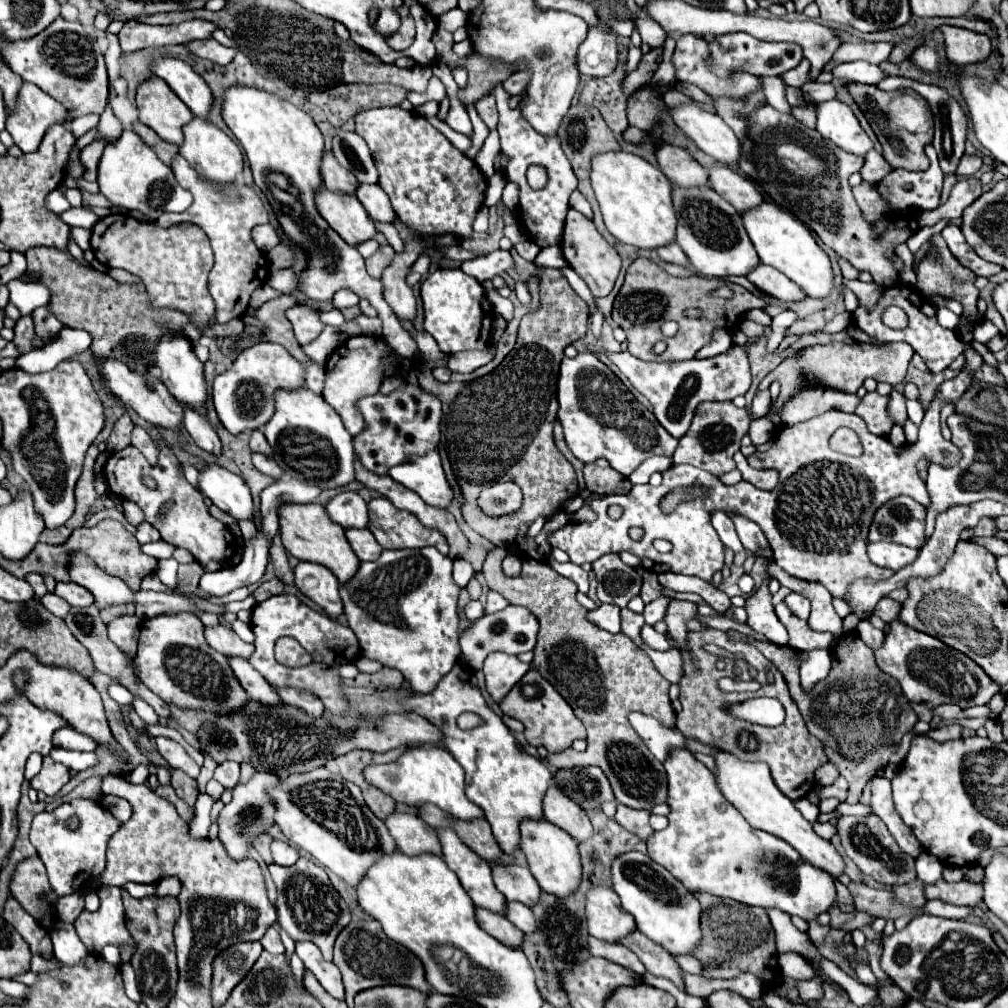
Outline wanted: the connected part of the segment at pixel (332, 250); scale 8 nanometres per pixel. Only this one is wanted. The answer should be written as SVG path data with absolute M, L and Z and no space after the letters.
M234 86L226 90L222 118L244 148L254 182L266 194L274 214L278 216L282 232L308 256L308 268L298 274L294 290L316 302L332 300L332 296L342 288L356 292L376 308L383 324L381 336L394 348L394 352L418 362L422 358L418 344L386 304L382 296L382 282L368 276L360 252L330 230L330 224L316 212L314 194L322 188L320 162L324 156L324 138L314 120L290 102L248 86Z

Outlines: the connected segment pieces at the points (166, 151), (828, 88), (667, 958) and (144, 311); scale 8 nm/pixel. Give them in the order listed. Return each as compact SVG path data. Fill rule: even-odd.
M134 122L134 132L158 154L158 158L164 162L164 164L172 164L174 156L178 156L178 146L176 144L170 144L170 142L164 142L152 128L144 126L142 122Z
M808 82L801 88L806 103L820 103L835 98L835 88L830 83Z
M636 930L628 938L624 938L622 944L626 948L630 948L640 958L640 962L646 966L646 970L650 974L668 978L680 990L686 990L686 984L684 984L684 978L682 978L684 970L680 968L680 964L670 954L666 954L666 950L662 950L660 946L654 946L654 942L650 942L650 938L646 938L642 932Z
M32 248L26 252L26 260L28 260L26 274L38 274L40 276L38 282L50 290L50 302L48 302L50 314L54 314L68 328L80 328L80 330L86 330L92 334L90 352L96 362L102 362L106 358L118 358L120 362L130 366L130 370L134 370L136 374L148 374L152 368L152 354L154 354L160 338L168 332L180 334L182 328L188 324L188 316L178 310L150 308L148 300L146 300L148 298L146 288L142 284L118 284L108 274L104 274L92 266L80 264L68 252L60 252L60 250L52 250L52 248ZM160 320L170 320L172 330L162 326Z

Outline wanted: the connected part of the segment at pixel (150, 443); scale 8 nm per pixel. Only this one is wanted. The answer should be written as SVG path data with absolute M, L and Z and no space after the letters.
M135 425L131 433L131 444L136 446L150 464L156 464L158 449L155 442L144 428Z

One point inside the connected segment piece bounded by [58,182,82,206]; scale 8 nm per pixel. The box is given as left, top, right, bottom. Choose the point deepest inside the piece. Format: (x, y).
(73, 195)

